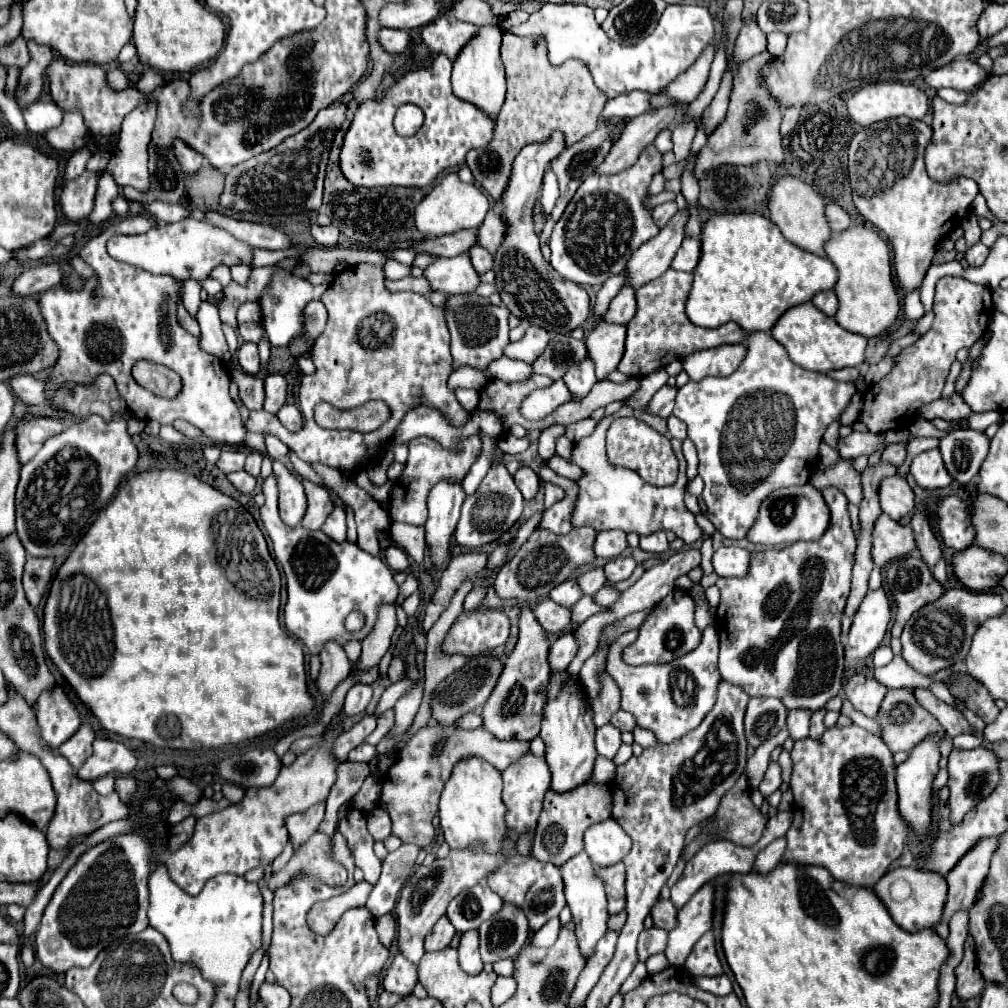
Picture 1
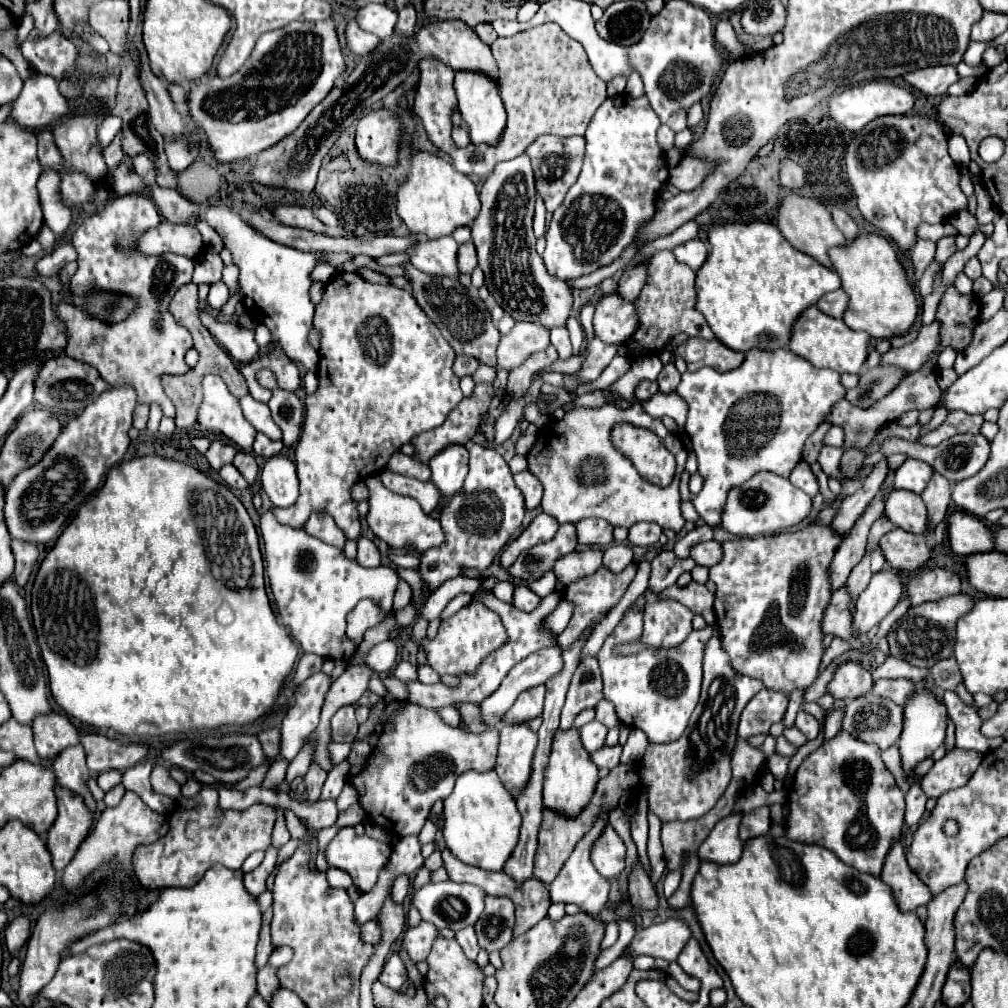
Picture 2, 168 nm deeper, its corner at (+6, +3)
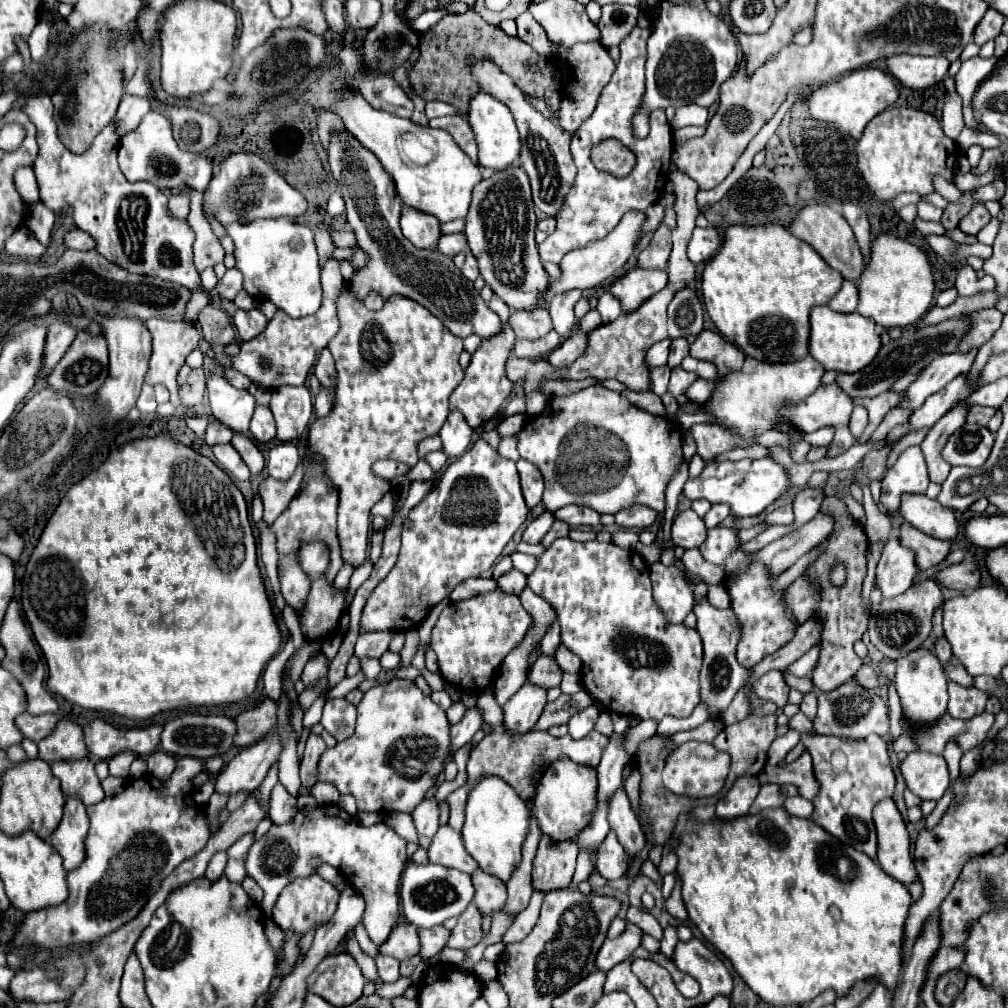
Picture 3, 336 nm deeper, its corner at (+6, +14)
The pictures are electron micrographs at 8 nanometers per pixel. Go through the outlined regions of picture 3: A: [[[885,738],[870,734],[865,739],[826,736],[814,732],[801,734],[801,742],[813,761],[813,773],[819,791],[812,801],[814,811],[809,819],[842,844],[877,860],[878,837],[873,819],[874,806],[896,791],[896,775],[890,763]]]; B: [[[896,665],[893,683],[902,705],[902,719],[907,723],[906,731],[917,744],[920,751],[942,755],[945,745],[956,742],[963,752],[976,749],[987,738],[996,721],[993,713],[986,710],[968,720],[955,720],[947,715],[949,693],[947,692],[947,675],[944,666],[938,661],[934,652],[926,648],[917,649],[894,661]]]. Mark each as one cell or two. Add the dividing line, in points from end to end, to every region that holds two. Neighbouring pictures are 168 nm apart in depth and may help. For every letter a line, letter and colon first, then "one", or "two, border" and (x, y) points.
A: one
B: two, border (946, 714), (931, 727), (908, 732)

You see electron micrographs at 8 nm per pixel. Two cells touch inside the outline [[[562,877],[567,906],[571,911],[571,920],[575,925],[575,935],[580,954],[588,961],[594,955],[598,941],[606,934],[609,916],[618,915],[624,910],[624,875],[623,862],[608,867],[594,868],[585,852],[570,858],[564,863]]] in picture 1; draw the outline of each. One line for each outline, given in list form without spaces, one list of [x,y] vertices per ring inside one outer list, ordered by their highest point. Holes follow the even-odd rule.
[[[585,852],[574,855],[561,868],[565,898],[571,911],[571,920],[575,925],[578,949],[584,960],[588,961],[594,955],[598,941],[607,931],[609,913],[605,887],[602,880],[596,877],[594,865]]]
[[[623,862],[608,867],[595,868],[595,874],[602,880],[607,898],[609,916],[618,915],[624,910],[624,875],[626,870]]]

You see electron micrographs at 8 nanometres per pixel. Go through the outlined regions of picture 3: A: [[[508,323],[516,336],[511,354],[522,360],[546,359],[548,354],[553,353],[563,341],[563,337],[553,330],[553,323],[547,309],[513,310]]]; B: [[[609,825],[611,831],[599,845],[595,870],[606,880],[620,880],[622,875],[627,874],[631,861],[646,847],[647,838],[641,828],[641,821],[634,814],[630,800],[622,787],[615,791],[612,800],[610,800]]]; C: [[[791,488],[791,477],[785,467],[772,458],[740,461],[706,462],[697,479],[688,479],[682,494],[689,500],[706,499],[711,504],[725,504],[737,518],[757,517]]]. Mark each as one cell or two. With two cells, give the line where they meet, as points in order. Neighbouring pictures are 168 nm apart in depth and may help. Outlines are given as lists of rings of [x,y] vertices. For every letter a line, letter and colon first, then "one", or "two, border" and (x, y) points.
A: two, border (552, 330), (533, 340), (516, 340)
B: two, border (611, 829), (621, 845), (630, 861)
C: one

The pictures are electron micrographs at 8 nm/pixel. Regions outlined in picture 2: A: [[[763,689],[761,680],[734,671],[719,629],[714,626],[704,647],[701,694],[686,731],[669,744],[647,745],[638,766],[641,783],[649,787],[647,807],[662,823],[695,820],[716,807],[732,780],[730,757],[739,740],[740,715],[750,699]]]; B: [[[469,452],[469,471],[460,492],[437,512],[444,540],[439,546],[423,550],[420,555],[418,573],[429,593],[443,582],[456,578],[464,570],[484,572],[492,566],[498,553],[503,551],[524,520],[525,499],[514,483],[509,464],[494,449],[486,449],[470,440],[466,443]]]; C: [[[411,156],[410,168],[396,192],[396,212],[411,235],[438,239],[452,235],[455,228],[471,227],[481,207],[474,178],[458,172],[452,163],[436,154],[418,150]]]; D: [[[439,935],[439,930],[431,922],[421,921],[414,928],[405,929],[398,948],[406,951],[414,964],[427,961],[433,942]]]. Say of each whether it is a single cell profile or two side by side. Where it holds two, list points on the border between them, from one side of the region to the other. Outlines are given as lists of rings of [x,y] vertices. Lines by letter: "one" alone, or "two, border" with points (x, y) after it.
A: one
B: one
C: one
D: one

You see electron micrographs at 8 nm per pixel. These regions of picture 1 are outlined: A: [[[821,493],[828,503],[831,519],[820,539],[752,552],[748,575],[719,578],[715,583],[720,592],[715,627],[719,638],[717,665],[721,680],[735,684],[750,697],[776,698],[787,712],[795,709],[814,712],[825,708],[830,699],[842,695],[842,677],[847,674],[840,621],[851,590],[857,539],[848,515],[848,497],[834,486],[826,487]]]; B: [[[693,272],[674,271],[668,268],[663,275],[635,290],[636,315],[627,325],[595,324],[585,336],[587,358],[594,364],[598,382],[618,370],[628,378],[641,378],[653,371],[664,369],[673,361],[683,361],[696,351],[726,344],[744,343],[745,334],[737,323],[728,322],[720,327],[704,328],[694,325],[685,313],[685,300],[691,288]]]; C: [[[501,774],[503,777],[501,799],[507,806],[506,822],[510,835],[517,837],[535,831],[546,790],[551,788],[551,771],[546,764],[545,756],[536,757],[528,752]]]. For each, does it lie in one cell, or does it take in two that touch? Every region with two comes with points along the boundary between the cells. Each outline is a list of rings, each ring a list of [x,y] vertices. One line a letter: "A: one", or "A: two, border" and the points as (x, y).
A: one
B: two, border (627, 325), (624, 350), (617, 364), (617, 369)
C: one

